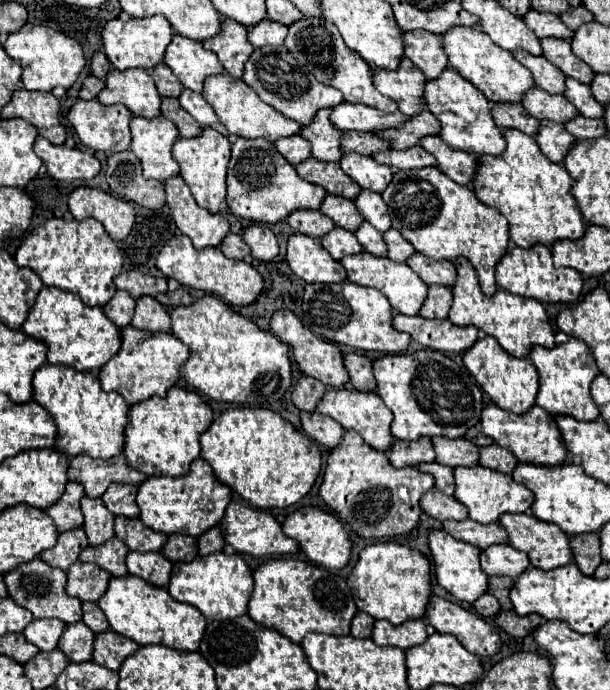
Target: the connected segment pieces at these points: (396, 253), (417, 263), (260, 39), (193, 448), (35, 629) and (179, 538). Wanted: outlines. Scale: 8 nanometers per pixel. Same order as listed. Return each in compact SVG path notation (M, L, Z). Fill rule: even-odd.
M387 230L385 234L383 234L383 238L385 238L385 242L387 242L387 248L389 248L389 254L387 254L387 258L391 258L391 260L397 260L397 262L405 262L413 252L415 252L415 248L411 246L411 242L407 242L397 230Z
M415 252L409 260L407 260L409 268L413 272L417 272L421 276L421 280L427 284L427 286L455 286L457 282L457 268L453 262L439 262L435 264L435 260L427 260L427 256L421 256L419 252Z
M263 20L257 26L249 28L249 40L255 48L267 46L267 44L281 46L285 42L285 36L287 36L287 26L271 20Z
M173 386L165 398L147 398L129 410L125 448L129 464L147 476L185 476L189 464L199 456L199 436L211 426L213 410L195 390Z
M43 618L43 620L33 620L27 628L25 628L25 638L39 646L39 650L53 650L65 630L65 622L57 620L57 618Z
M171 534L165 548L161 550L161 554L171 562L191 562L197 558L197 552L197 538L183 534Z

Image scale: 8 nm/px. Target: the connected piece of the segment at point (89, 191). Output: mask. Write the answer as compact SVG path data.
M75 188L69 196L69 212L77 218L99 220L113 240L125 240L135 224L135 210L131 202L115 198L95 188Z

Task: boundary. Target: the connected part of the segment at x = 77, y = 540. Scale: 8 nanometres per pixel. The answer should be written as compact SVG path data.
M83 528L77 530L67 530L63 534L59 534L59 540L53 548L49 548L47 552L41 552L41 560L51 564L53 568L61 568L61 570L69 570L71 564L77 562L79 554L83 548L87 548L87 536Z

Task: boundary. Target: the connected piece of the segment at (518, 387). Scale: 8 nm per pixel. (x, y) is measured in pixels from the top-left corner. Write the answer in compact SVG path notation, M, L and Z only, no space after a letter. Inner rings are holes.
M491 336L481 338L479 344L471 348L471 352L463 354L463 362L467 370L475 376L475 380L481 384L481 388L491 396L491 400L499 408L511 410L515 414L525 414L535 404L535 396L539 390L537 368L527 358L507 356L507 352L503 352L503 348L497 344L495 338Z

